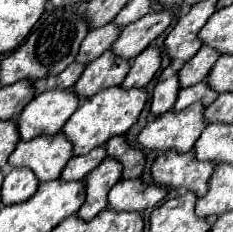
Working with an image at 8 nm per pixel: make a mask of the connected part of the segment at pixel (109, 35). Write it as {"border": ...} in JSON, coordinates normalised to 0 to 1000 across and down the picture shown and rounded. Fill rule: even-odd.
{"border":[[[464,99],[429,125],[395,125],[369,168],[343,194],[343,220],[326,237],[326,272],[395,272],[412,246],[429,246],[446,220],[472,211],[472,194],[498,177],[515,125],[498,125],[489,99]]]}

